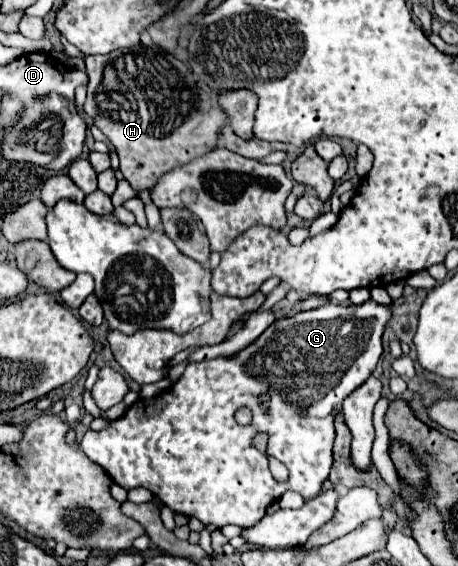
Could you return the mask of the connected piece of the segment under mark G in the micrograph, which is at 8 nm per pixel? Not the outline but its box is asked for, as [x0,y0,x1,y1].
[80,300,392,526]

